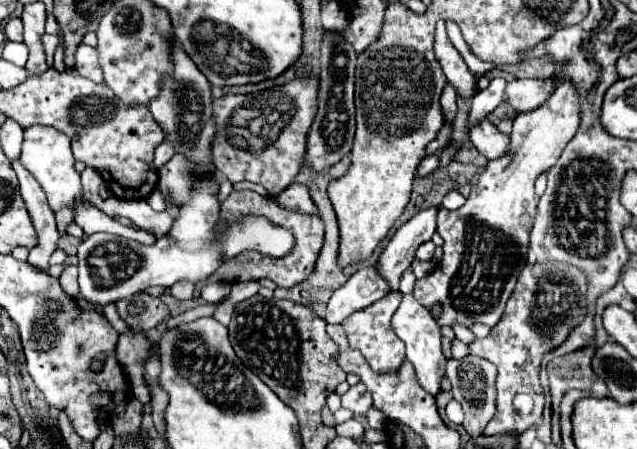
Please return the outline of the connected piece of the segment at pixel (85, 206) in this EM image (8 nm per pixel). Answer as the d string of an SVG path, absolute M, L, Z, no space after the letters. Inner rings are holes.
M27 127L25 129L25 139L23 139L23 151L21 151L19 161L39 181L41 189L45 189L51 211L57 213L63 207L67 207L73 213L73 221L87 235L97 233L97 231L105 231L105 233L113 233L113 235L121 235L121 237L136 240L144 245L152 245L155 242L156 239L153 235L141 229L129 229L129 227L113 221L109 215L105 215L101 209L97 209L93 203L89 203L83 197L81 177L75 171L75 157L73 157L71 147L69 147L69 137L65 137L61 131L51 129L51 127Z

